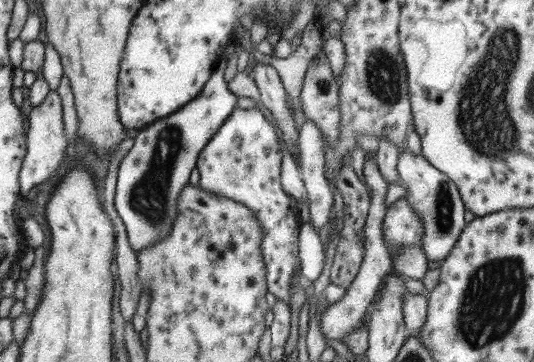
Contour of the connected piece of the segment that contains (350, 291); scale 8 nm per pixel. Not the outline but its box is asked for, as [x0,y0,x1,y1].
[318,155,392,343]

